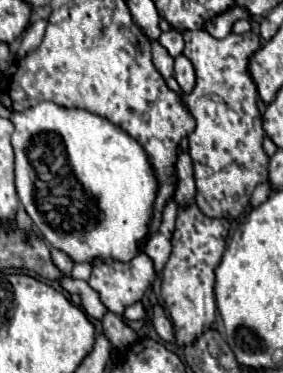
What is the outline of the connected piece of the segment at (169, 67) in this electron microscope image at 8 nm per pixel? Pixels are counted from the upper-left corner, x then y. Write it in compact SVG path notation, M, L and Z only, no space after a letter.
M152 42L152 60L154 60L154 66L156 70L164 76L164 78L170 78L174 74L174 58L168 54L168 50L160 44L160 42Z

